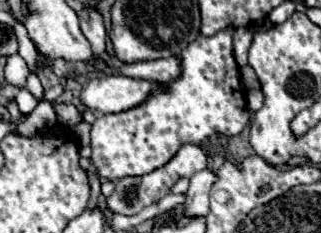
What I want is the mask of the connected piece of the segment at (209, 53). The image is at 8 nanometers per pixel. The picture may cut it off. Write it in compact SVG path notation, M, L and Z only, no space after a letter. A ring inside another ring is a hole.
M221 30L215 36L199 36L191 46L187 46L181 52L183 62L183 74L179 80L169 82L169 92L155 90L147 102L143 102L137 108L119 112L119 114L99 114L91 128L91 160L99 172L99 176L107 180L119 180L125 176L143 176L153 172L155 168L167 164L181 144L201 144L205 138L213 134L225 134L225 136L237 136L247 124L249 124L249 108L245 100L245 90L241 94L241 78L239 78L239 66L233 56L233 44L231 44L233 30Z

